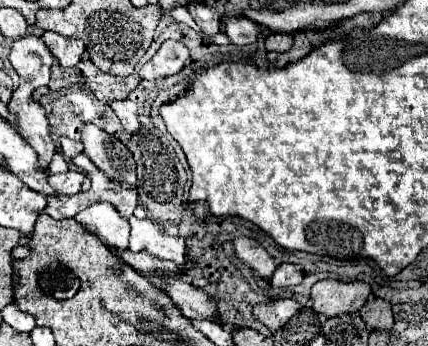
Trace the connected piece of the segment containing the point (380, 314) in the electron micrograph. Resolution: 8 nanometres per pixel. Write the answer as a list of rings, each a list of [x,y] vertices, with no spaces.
[[[371,296],[365,302],[365,306],[359,310],[359,314],[367,322],[367,326],[373,330],[391,330],[391,326],[393,326],[391,304],[385,302],[383,298]]]

